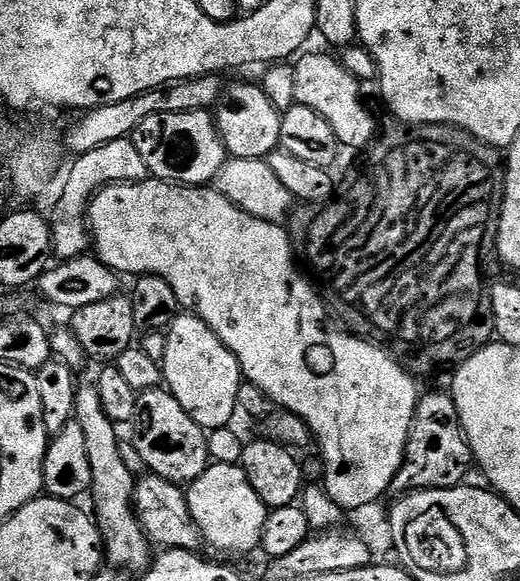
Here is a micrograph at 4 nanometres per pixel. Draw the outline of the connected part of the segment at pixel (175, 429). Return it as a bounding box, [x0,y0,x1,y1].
[134,387,210,486]

